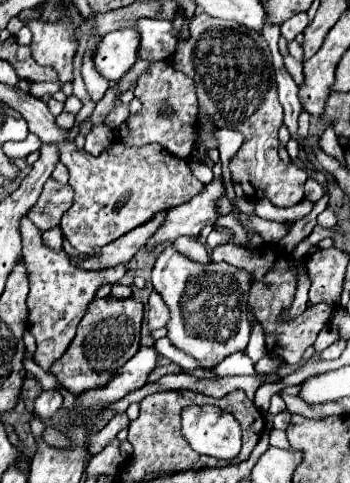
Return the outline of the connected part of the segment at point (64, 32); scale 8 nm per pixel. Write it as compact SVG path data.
M30 22L28 26L32 30L32 58L42 66L52 66L58 72L60 82L72 80L72 58L76 52L72 26L66 26L64 22Z

